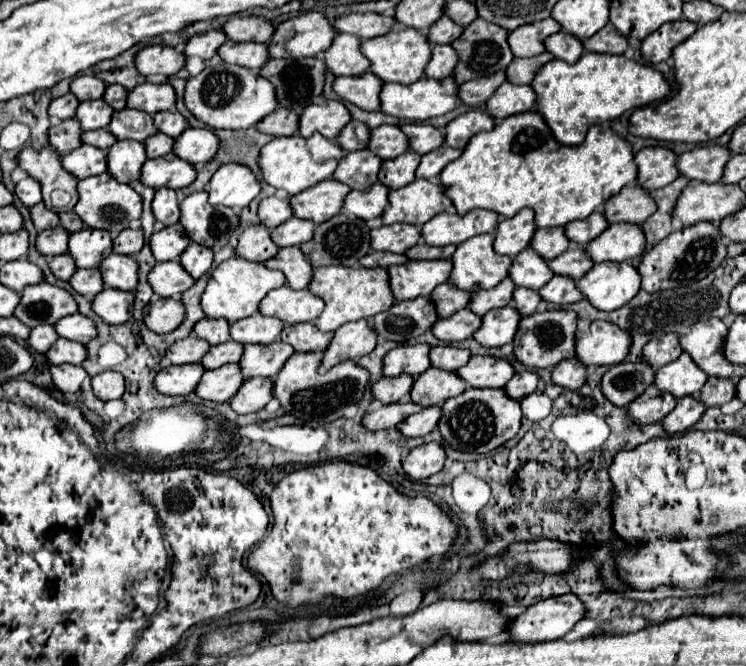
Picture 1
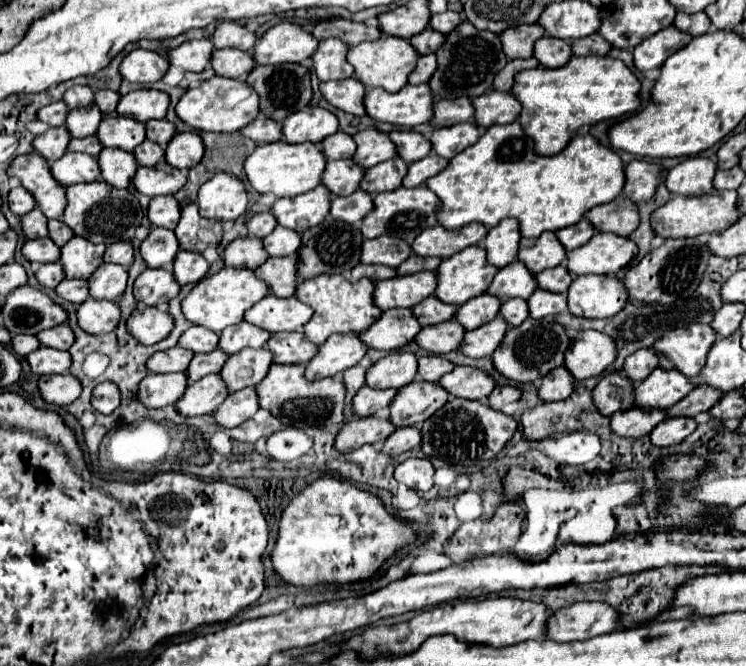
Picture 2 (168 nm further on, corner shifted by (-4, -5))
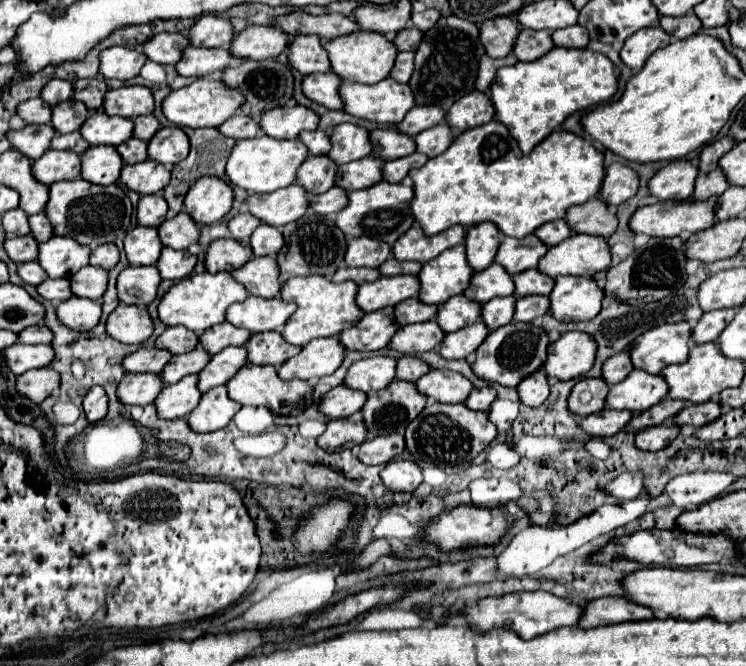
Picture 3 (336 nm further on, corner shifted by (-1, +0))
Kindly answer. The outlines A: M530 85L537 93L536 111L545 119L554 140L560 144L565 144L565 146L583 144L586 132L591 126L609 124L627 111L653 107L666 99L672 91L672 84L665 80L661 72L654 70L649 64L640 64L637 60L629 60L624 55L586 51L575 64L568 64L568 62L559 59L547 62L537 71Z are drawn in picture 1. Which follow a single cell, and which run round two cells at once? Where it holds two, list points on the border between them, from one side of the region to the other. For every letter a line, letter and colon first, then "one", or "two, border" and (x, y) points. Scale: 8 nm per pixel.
A: one

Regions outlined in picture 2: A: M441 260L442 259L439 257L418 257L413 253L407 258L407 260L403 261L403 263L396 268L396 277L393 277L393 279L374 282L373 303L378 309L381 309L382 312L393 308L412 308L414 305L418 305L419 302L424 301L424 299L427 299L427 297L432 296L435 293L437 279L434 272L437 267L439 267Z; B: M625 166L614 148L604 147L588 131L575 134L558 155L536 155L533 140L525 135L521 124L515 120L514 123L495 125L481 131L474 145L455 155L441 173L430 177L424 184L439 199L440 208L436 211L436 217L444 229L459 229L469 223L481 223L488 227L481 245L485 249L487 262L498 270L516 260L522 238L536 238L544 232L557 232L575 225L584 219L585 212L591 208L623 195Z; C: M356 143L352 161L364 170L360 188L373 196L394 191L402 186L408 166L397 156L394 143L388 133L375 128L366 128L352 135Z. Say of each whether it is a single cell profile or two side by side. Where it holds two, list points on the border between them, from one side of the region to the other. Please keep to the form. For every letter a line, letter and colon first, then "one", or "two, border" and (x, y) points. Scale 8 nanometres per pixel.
A: two, border (433, 272), (431, 270), (420, 270), (407, 274), (397, 274)
B: two, border (488, 228), (499, 220), (509, 217), (518, 223), (518, 229), (522, 237)
C: two, border (396, 156), (380, 162), (364, 170)

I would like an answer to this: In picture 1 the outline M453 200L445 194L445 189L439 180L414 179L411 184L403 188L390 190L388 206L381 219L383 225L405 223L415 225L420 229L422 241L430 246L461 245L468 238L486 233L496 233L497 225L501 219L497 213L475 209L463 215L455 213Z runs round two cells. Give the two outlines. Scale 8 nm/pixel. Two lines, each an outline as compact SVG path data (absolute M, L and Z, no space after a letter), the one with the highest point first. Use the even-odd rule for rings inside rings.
M414 179L403 188L390 190L388 206L380 217L383 225L405 223L422 229L433 216L455 211L439 180Z
M475 209L463 215L441 212L425 222L422 229L422 241L430 246L461 245L468 238L486 233L496 233L501 217L497 213Z

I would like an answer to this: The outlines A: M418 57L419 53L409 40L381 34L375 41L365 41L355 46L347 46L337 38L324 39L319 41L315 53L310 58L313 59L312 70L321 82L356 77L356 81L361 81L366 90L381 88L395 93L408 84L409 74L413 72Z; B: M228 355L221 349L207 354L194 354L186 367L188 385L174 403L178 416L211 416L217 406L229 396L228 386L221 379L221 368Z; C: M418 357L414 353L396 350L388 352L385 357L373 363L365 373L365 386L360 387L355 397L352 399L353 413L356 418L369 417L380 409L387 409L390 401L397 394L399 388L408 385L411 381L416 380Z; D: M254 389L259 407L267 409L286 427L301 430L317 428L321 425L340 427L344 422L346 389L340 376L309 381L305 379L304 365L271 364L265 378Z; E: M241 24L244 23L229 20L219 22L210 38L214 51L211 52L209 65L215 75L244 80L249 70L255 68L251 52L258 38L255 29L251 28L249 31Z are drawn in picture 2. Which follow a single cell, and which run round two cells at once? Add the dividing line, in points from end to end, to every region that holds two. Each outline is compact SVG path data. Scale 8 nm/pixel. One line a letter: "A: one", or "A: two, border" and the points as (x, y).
A: two, border (348, 46), (346, 60), (352, 67), (354, 76)
B: two, border (219, 372), (211, 372), (188, 384)
C: two, border (365, 386), (372, 388), (394, 388), (396, 390)
D: one
E: two, border (214, 50), (234, 47), (250, 52)

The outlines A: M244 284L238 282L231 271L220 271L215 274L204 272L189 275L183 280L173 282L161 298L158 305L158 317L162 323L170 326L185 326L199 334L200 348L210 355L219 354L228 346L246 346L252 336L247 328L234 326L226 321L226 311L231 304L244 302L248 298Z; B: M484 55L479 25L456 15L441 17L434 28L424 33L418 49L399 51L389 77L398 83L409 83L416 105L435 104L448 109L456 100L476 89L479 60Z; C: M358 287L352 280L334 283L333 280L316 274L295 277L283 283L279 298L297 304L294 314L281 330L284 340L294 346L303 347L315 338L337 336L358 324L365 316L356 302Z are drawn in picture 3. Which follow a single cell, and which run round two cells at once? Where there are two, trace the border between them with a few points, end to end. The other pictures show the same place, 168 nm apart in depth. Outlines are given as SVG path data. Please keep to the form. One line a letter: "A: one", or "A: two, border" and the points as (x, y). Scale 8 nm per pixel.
A: two, border (225, 321), (208, 327), (199, 335)
B: two, border (415, 51), (414, 67), (409, 77), (409, 82)
C: one

